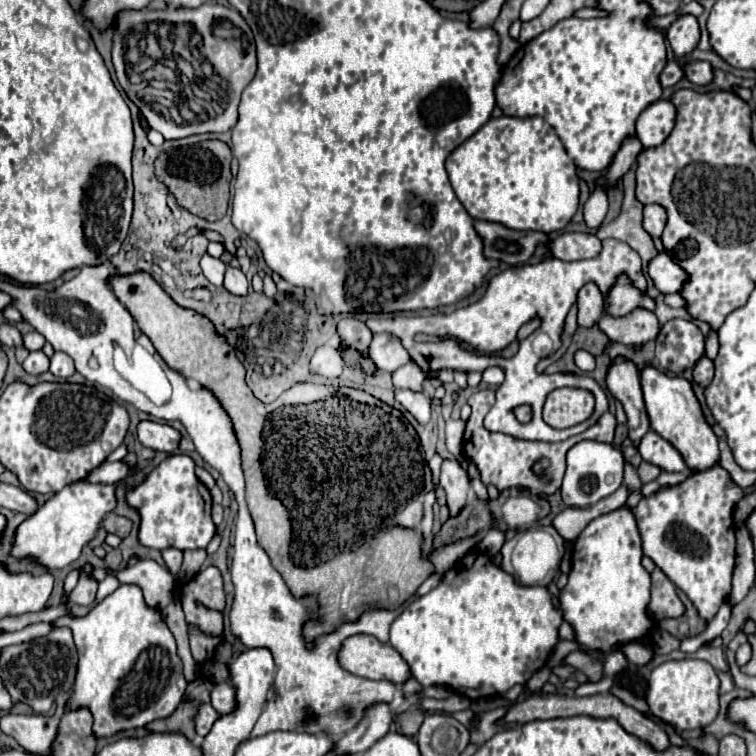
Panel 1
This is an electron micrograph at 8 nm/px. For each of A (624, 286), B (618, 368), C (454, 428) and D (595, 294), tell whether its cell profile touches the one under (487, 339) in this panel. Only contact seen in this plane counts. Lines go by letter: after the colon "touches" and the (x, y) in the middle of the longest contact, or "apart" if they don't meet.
A: touches (631, 280)
B: apart
C: apart
D: touches (582, 286)

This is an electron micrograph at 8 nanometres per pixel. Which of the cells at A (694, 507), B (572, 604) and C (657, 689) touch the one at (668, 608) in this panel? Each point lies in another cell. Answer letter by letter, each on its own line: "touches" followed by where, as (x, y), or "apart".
A: touches (666, 576)
B: touches (649, 599)
C: apart

